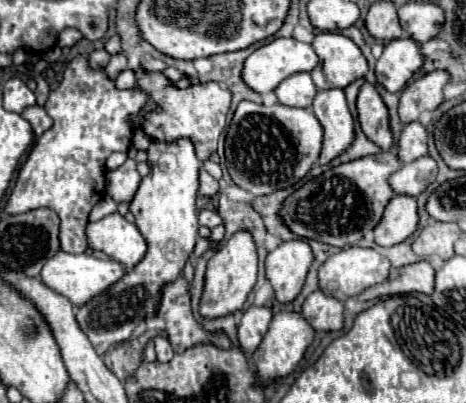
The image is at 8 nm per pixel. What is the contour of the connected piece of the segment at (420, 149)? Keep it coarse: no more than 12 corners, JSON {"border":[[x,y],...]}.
{"border":[[420,122],[404,126],[398,160],[408,164],[428,154],[428,134]]}

